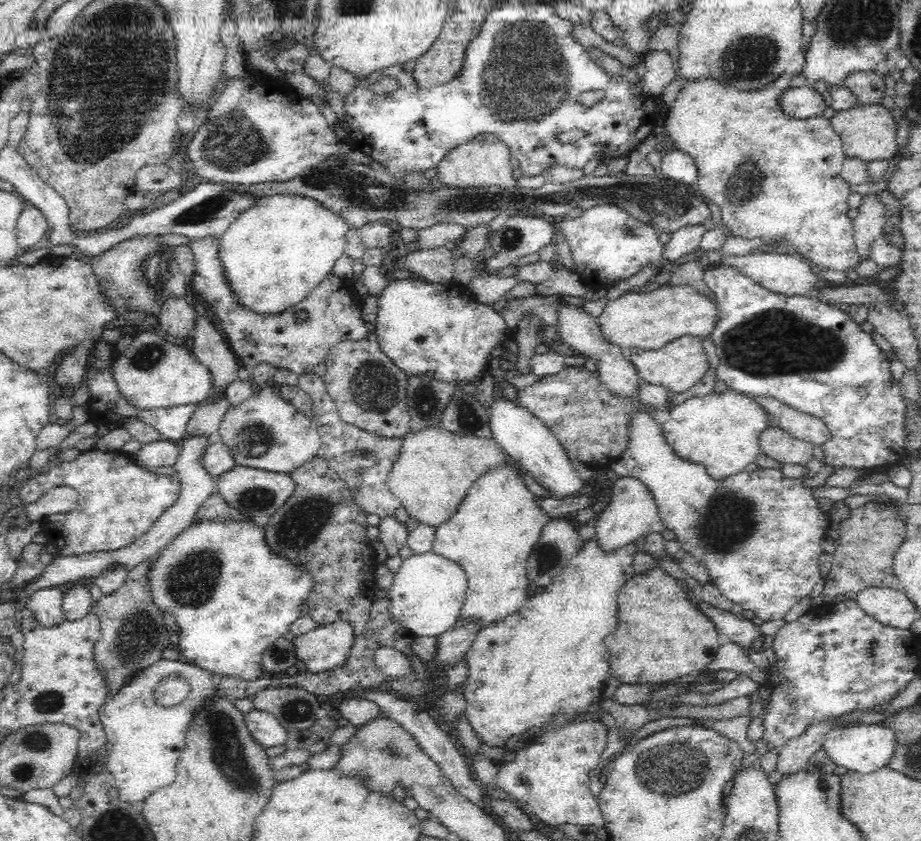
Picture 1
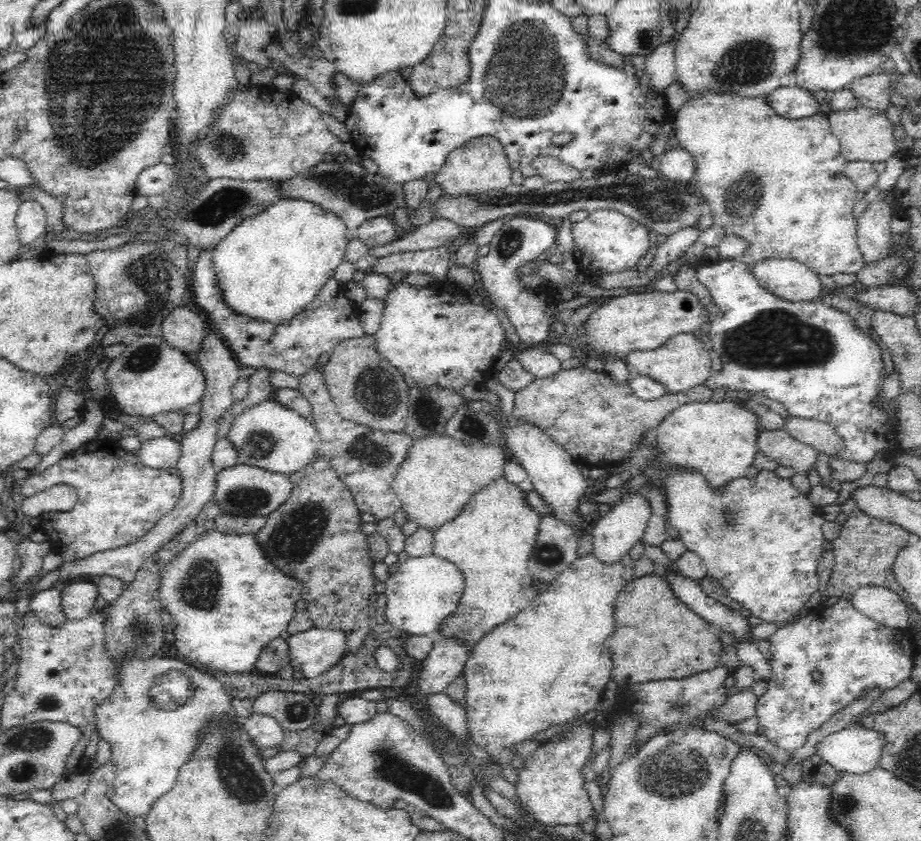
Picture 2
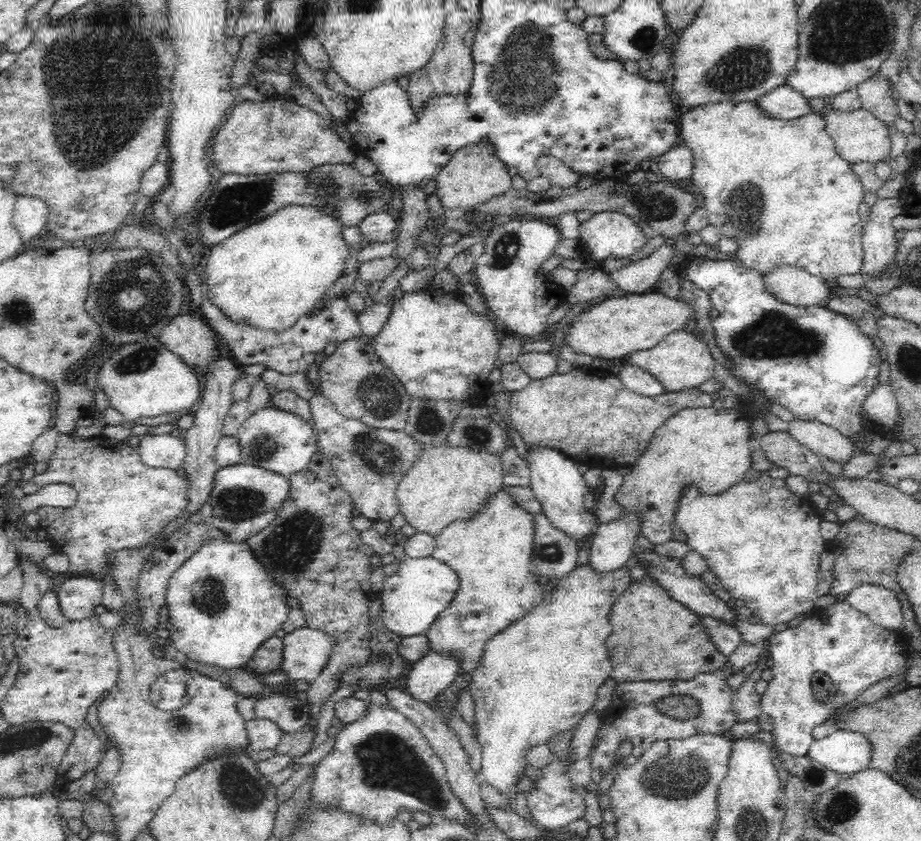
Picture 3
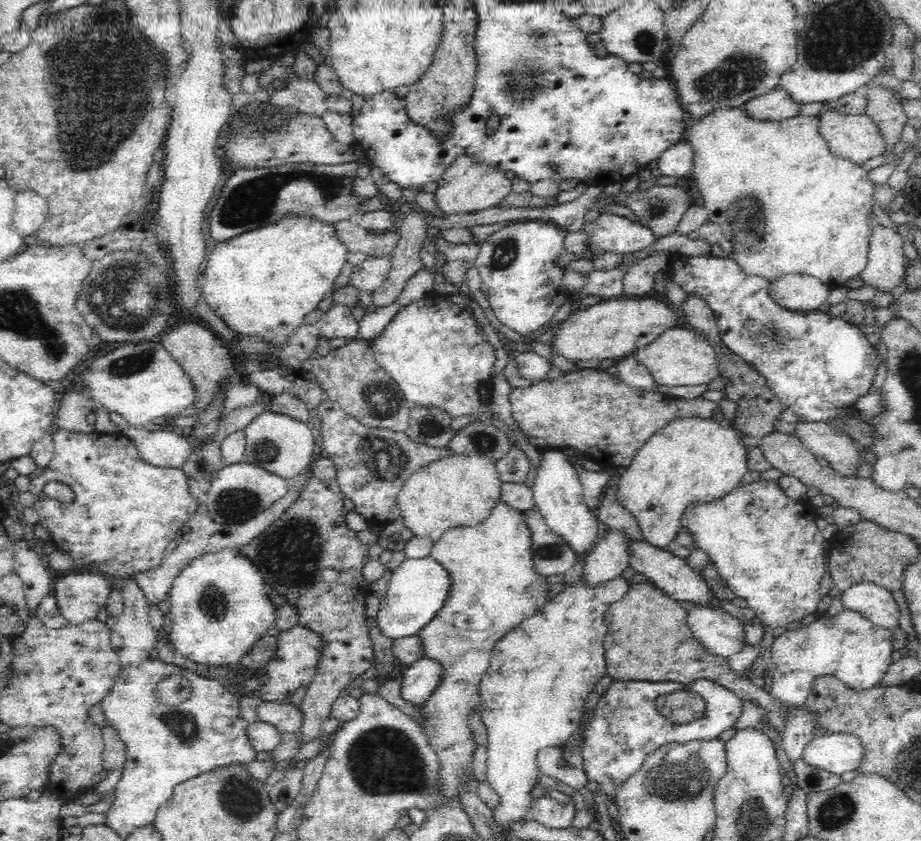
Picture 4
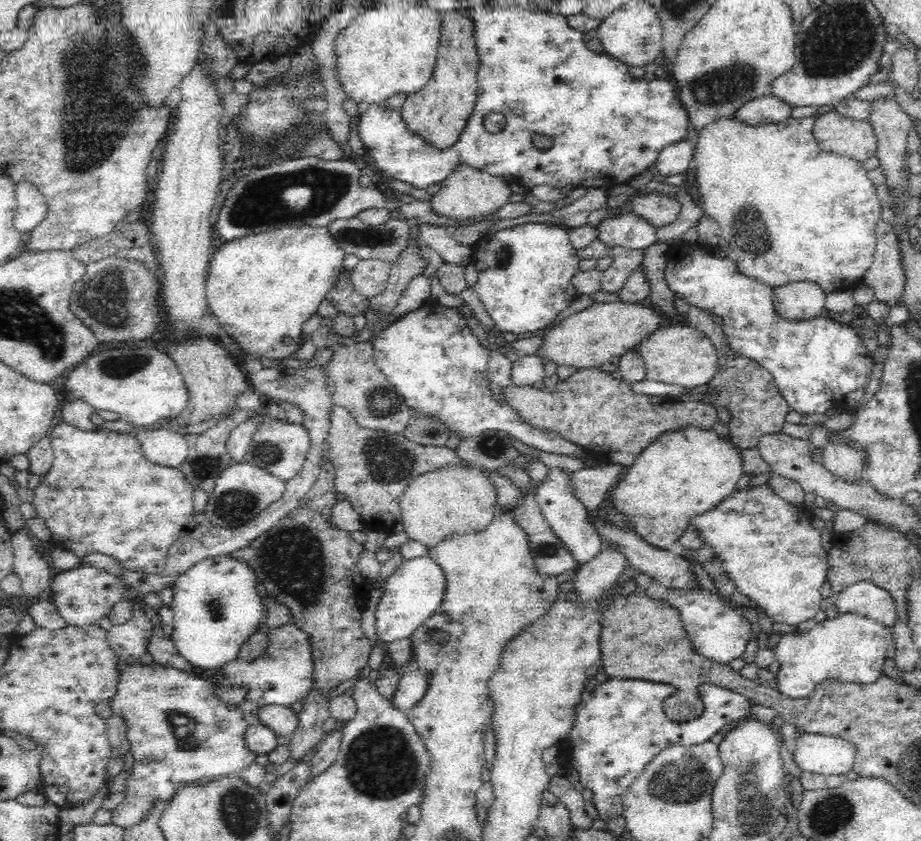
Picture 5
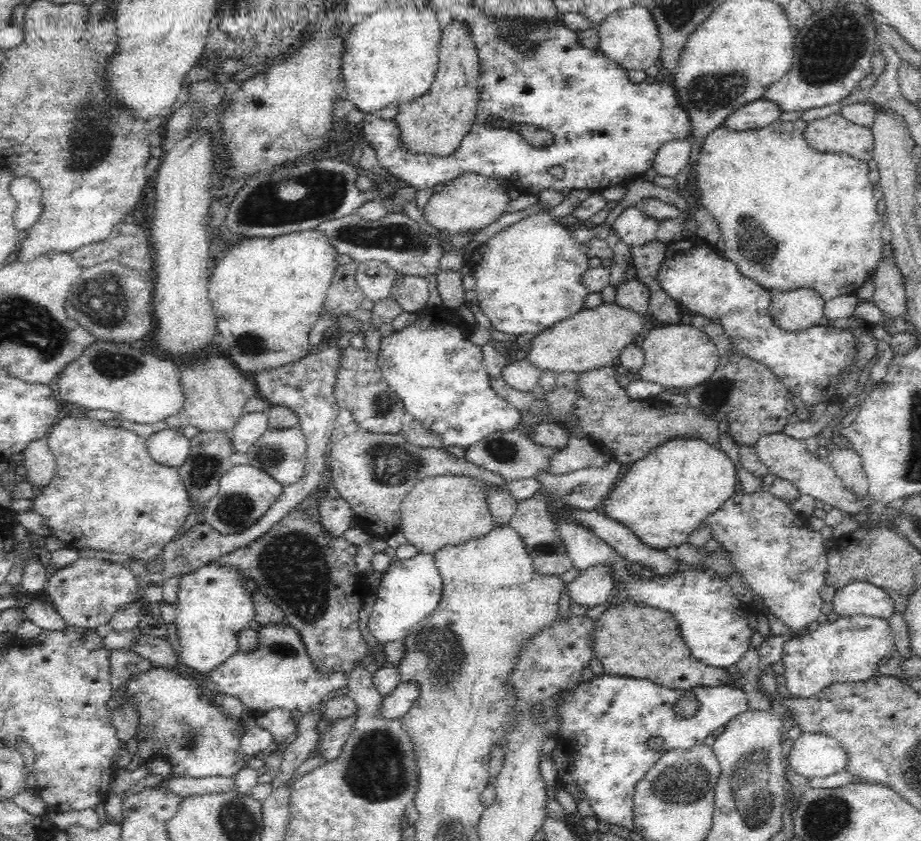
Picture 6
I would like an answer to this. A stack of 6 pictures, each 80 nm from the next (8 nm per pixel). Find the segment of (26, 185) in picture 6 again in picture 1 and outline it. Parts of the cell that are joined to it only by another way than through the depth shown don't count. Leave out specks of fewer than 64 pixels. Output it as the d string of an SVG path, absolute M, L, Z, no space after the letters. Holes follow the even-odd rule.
M24 206L17 220L17 243L21 250L41 243L40 239L46 234L48 225L48 221L38 208Z

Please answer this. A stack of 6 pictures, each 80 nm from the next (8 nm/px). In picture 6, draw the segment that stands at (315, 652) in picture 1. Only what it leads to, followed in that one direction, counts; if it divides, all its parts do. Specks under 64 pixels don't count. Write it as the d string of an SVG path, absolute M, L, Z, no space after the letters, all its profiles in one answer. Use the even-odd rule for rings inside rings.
M283 621L278 624L262 626L258 630L258 635L260 635L258 650L254 650L250 654L237 652L234 656L228 658L226 662L222 662L218 668L212 670L208 680L202 681L202 684L205 686L204 691L207 694L216 695L220 693L224 694L224 696L240 697L240 701L244 703L244 706L254 710L255 716L258 716L260 713L274 707L284 708L288 711L300 710L303 713L312 709L318 709L318 705L328 694L347 687L349 678L346 678L346 675L336 674L322 677L322 675L316 673L316 668L302 642L302 635L287 622Z

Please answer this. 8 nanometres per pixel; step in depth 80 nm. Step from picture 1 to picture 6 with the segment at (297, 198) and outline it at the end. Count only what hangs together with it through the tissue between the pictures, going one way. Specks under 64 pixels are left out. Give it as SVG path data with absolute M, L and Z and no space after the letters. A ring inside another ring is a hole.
M314 229L236 241L228 246L216 264L211 264L207 291L217 320L216 328L224 340L226 357L248 377L258 371L296 362L308 355L309 331L324 315L323 304L336 268L340 265L338 254L326 231Z

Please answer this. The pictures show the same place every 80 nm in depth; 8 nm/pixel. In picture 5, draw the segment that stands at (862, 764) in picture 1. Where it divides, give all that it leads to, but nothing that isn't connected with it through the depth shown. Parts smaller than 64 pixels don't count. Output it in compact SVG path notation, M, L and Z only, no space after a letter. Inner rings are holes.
M805 733L795 742L794 762L801 770L840 775L852 770L856 745L850 739L825 734Z

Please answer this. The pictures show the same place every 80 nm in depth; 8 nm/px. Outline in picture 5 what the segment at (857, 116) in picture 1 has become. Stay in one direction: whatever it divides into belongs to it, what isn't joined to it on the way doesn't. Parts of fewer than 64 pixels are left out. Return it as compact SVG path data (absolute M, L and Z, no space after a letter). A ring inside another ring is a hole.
M836 110L816 116L814 135L820 149L856 162L872 160L878 150L878 140L866 120L847 118Z

